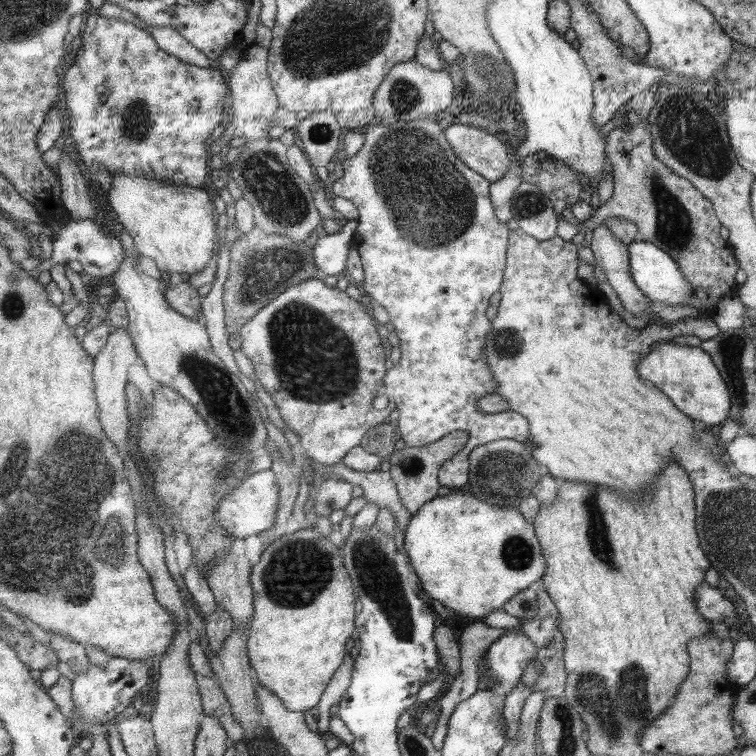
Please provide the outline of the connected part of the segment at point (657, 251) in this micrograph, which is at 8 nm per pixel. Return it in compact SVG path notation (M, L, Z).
M634 240L627 244L627 251L629 251L629 272L633 283L657 307L683 306L685 300L693 294L689 283L683 279L683 273L679 270L677 262L660 247L653 246L653 243Z

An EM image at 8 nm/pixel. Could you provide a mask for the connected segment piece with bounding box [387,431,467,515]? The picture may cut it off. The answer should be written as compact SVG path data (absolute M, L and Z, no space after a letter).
M463 431L449 433L441 437L439 441L418 447L403 447L393 450L387 457L390 463L388 470L391 481L395 483L397 496L401 505L412 515L421 508L425 502L433 500L437 496L437 489L440 487L439 470L443 462L457 454L465 446L467 435Z

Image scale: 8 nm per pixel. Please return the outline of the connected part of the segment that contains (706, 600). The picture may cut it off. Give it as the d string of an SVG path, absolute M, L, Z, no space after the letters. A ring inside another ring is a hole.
M701 582L695 591L695 603L697 604L697 610L700 616L707 622L711 623L724 623L729 629L732 625L739 626L739 622L735 622L735 612L733 612L733 606L717 592L717 588L712 588L706 582Z

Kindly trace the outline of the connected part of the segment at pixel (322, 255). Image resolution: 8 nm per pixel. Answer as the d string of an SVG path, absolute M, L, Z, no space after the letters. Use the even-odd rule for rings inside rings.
M355 220L348 221L337 233L321 233L313 240L313 262L320 278L343 274L355 229Z

